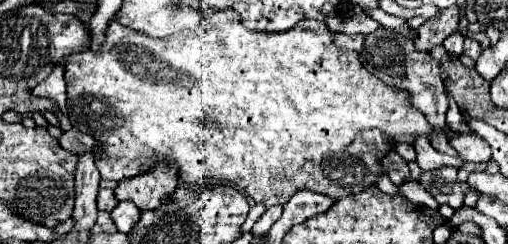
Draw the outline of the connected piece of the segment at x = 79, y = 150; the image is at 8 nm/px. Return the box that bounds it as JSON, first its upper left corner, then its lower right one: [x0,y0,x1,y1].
[59,129,99,155]

